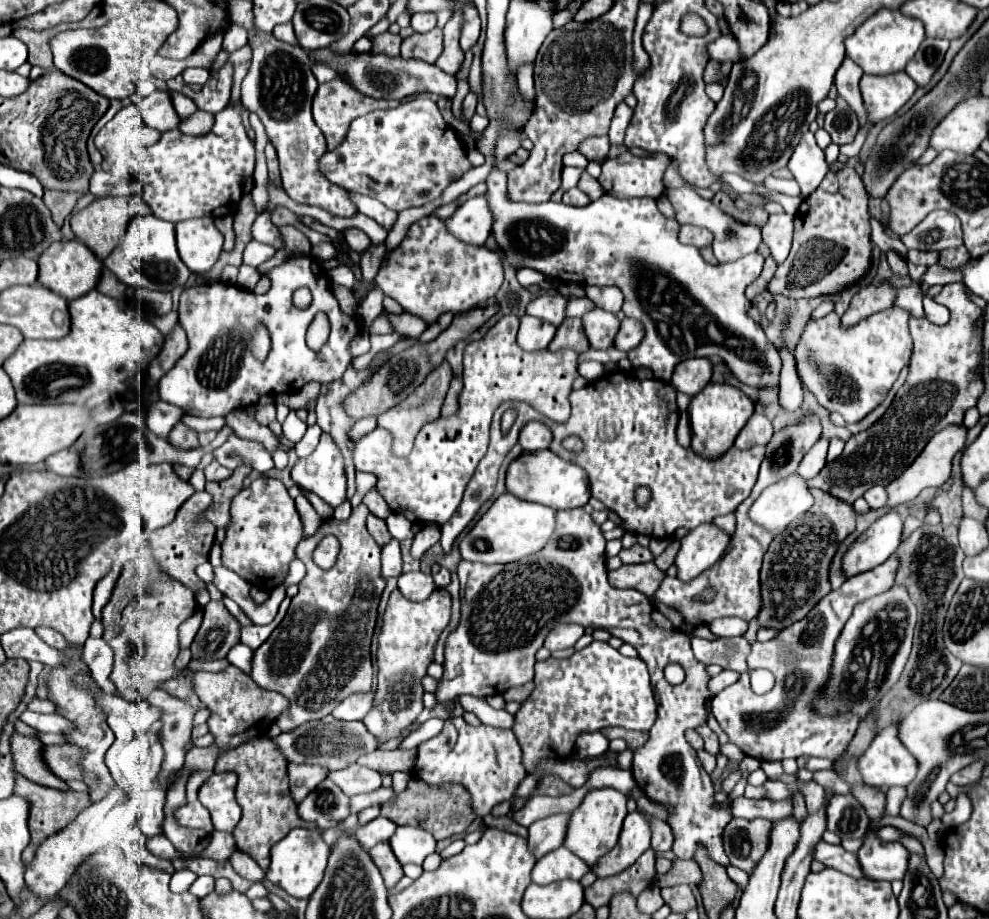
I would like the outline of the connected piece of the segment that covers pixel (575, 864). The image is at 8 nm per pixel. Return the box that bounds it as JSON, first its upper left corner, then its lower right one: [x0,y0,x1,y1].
[533,847,589,885]

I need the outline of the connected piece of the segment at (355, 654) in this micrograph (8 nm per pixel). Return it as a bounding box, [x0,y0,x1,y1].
[251,503,385,733]

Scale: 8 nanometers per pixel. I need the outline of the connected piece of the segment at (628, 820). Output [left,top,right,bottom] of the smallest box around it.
[591,811,651,879]

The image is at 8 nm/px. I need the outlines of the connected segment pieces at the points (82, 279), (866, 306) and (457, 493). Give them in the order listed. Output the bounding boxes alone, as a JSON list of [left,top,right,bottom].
[[37,241,101,301],[841,281,897,327],[355,315,577,525]]

